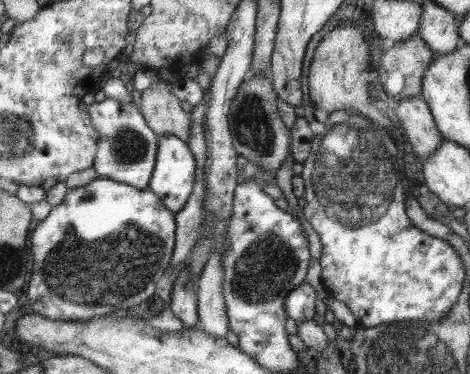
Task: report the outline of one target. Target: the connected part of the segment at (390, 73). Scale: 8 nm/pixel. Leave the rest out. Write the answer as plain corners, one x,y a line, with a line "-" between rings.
417,33
383,49
378,69
379,81
384,89
393,92
391,99
399,101
420,95
423,74
434,56
435,53

